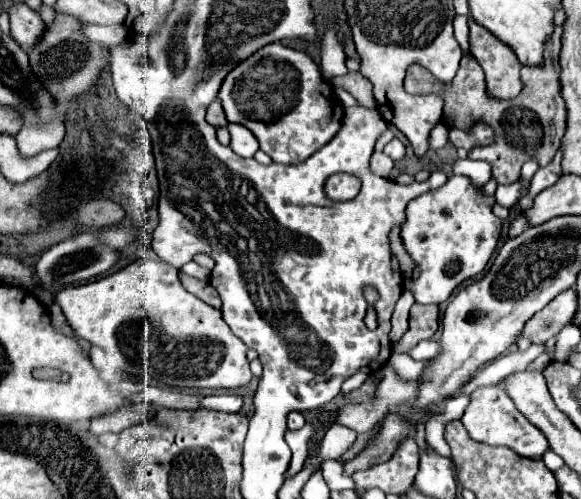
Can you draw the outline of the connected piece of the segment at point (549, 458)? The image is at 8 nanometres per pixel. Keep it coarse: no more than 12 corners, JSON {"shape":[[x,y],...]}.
{"shape":[[551,449],[544,454],[543,462],[552,472],[565,464]]}

